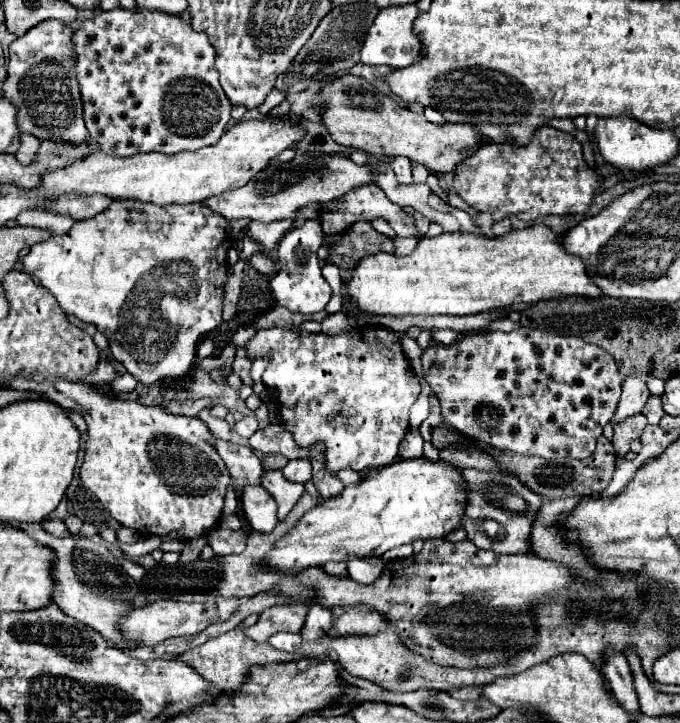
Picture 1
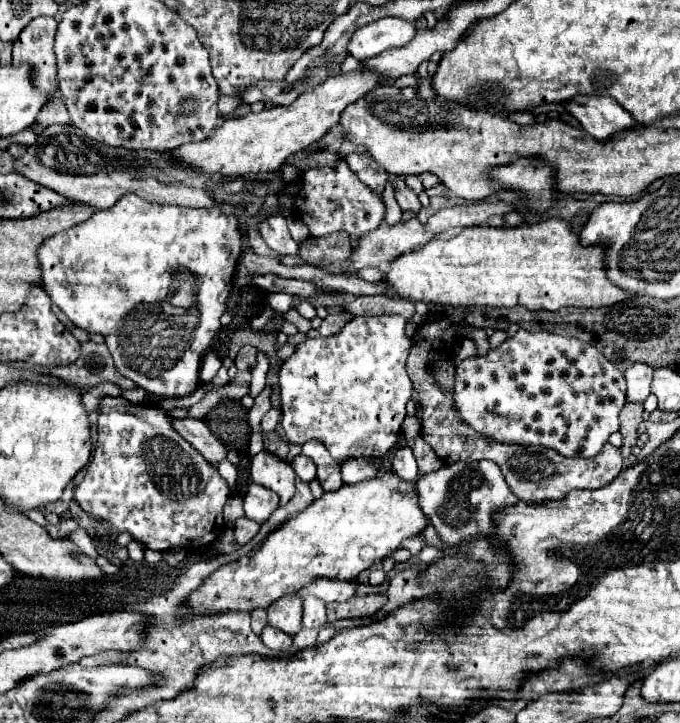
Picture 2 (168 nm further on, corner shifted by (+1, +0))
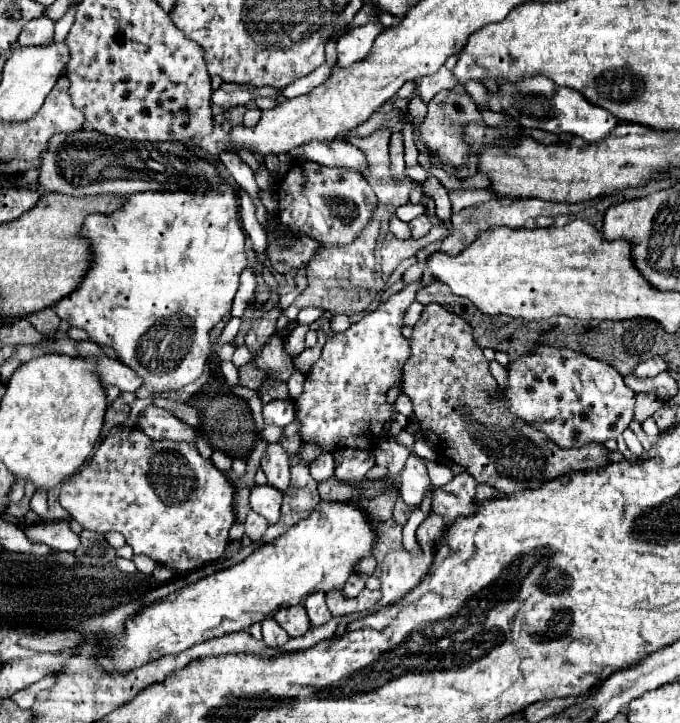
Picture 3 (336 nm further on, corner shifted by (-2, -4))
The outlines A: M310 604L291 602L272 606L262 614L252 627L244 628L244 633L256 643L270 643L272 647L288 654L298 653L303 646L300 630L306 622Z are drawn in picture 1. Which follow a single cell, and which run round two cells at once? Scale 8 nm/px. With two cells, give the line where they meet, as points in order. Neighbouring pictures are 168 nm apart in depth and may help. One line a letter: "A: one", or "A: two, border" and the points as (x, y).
A: two, border (298, 634), (293, 631), (278, 631), (266, 641)

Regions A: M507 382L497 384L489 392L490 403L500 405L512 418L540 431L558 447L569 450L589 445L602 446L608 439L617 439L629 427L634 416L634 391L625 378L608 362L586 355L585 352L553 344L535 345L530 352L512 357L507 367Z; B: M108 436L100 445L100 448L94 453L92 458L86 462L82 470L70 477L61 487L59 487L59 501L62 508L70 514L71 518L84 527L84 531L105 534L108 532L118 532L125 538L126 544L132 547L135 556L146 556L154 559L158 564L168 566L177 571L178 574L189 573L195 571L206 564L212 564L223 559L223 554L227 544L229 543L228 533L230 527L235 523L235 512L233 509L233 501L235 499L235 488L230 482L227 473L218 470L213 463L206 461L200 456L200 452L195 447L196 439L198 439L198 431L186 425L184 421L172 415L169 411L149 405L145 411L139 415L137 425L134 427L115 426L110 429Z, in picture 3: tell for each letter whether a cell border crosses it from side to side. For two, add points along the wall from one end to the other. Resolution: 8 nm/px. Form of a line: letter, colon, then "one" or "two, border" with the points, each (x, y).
A: one
B: two, border (136, 426), (153, 439), (168, 439), (192, 442), (194, 444)

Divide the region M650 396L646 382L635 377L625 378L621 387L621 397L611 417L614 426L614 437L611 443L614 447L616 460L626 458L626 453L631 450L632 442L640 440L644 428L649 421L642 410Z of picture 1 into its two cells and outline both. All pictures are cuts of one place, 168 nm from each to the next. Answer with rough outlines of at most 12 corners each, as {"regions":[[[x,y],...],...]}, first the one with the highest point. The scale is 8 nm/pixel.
{"regions":[[[625,378],[612,425],[642,413],[650,391]],[[640,413],[614,425],[616,460],[626,458],[632,442],[648,424]]]}

